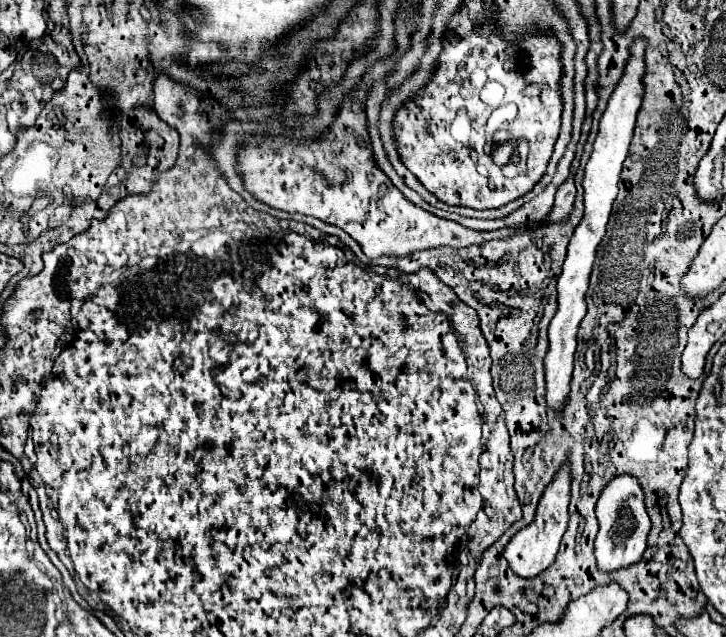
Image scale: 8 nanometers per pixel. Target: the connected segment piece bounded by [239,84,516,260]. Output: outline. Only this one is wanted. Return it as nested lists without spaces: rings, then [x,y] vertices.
[[[359,84],[359,88],[353,90],[343,102],[331,132],[317,142],[293,144],[275,140],[247,146],[239,154],[239,174],[257,200],[291,214],[299,212],[339,226],[363,248],[365,256],[371,260],[381,256],[405,258],[413,250],[429,250],[439,246],[465,248],[513,235],[516,229],[510,227],[484,232],[437,218],[435,214],[409,202],[393,186],[373,158],[373,146],[367,132],[365,98],[371,88],[373,86],[367,86],[363,90]]]

